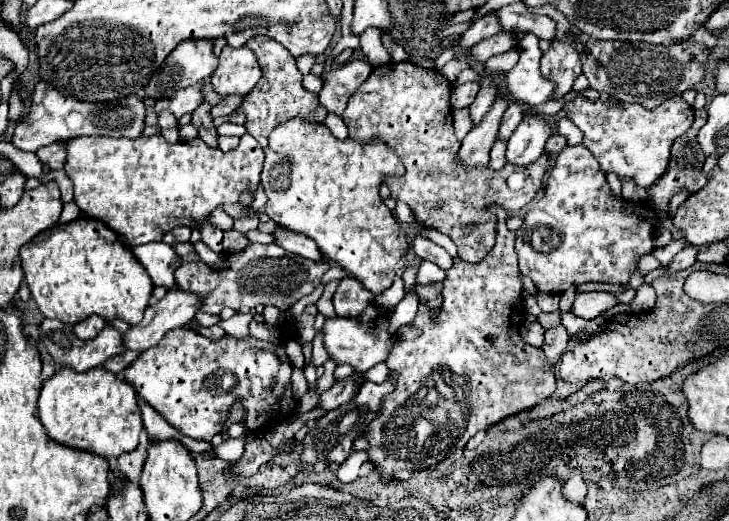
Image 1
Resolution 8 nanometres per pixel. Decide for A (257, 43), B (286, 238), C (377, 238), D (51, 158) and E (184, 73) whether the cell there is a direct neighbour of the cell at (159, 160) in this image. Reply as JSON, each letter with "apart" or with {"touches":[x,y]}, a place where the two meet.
{"A":{"touches":[256,140]},"B":"apart","C":{"touches":[262,166]},"D":{"touches":[65,154]},"E":"apart"}

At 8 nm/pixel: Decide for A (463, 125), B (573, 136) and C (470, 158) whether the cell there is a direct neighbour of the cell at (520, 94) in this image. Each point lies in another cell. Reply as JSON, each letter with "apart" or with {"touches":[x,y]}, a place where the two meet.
{"A":"apart","B":"apart","C":{"touches":[507,97]}}

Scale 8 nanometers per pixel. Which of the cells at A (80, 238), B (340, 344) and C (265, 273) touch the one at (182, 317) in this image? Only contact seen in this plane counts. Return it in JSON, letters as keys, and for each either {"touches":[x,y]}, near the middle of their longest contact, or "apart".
{"A":{"touches":[142,316]},"B":"apart","C":{"touches":[193,292]}}

